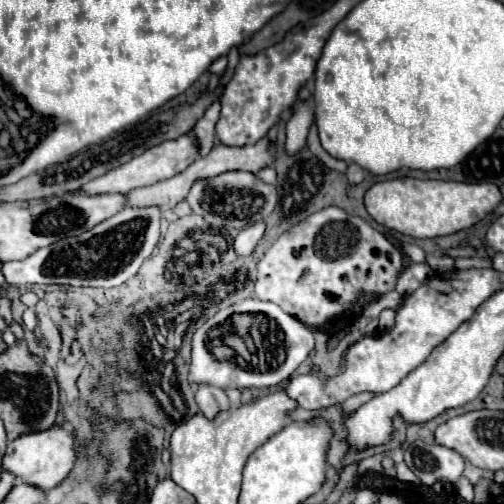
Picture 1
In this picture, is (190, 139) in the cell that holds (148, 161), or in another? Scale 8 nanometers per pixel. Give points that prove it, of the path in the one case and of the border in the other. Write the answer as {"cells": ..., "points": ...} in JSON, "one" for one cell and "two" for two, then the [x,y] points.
{"cells":"one","points":[[169,160]]}

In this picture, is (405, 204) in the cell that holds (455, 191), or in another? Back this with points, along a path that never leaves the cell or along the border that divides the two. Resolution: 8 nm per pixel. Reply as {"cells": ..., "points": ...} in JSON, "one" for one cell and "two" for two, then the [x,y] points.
{"cells":"one","points":[[427,191]]}

